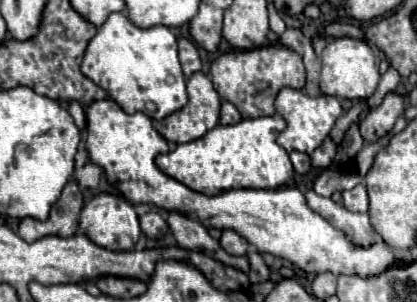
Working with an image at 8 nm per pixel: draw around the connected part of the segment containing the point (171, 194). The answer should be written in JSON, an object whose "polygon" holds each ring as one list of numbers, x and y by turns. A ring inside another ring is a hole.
{"polygon":[[102,99,102,101,90,103,84,109,84,113,86,113,86,143,84,145,86,145,86,151,88,151,88,159,104,171,108,183,112,183,132,205,146,203,146,205,152,205,152,207,158,207,158,209,164,209,164,211,176,211,180,215,194,217,206,229,220,229,220,231,232,229,238,235,242,235,250,245,254,245,260,253,270,253,270,255,288,259,290,263,294,263,296,267,300,267,306,273,330,271,334,275,346,273,346,275,370,277,370,275,378,275,378,273,386,271,390,265,396,263,396,251,382,241,374,243,368,249,350,243,340,229,332,227,322,215,316,215,316,211,312,211,308,207,304,195,298,189,270,189,270,191,264,191,264,189,230,189,230,191,224,191,224,193,212,195,212,197,188,189,186,185,168,177,166,173,162,173,156,167,154,159,156,159,158,153,168,151,168,143,152,127,150,117,144,115,144,113,128,115,112,99]]}

